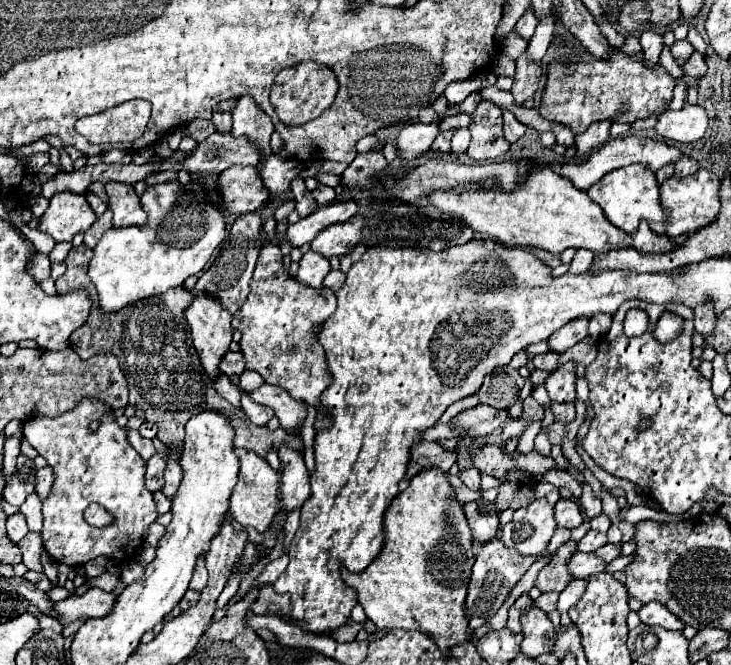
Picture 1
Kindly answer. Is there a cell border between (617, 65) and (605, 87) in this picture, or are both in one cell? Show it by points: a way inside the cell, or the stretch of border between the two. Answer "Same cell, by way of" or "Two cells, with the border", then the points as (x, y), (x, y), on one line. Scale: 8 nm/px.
Same cell, by way of (612, 76)

